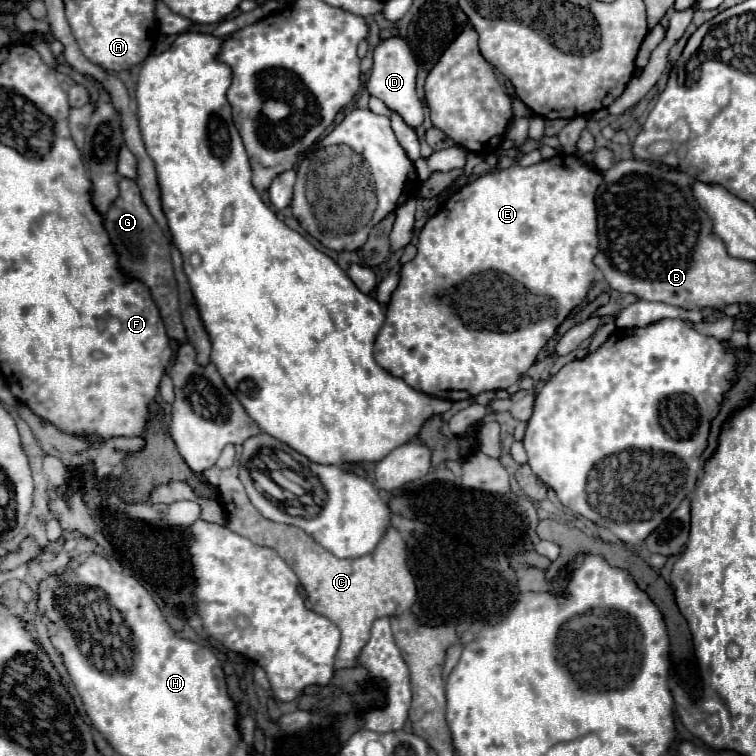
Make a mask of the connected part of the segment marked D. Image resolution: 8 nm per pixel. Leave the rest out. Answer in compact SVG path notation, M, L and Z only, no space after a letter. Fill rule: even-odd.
M391 37L387 41L383 41L373 55L373 69L367 81L367 91L381 99L387 109L391 109L393 113L401 115L403 121L409 127L419 127L423 123L423 105L417 97L416 77L418 72L418 62L410 49L408 43L399 39L399 37Z

